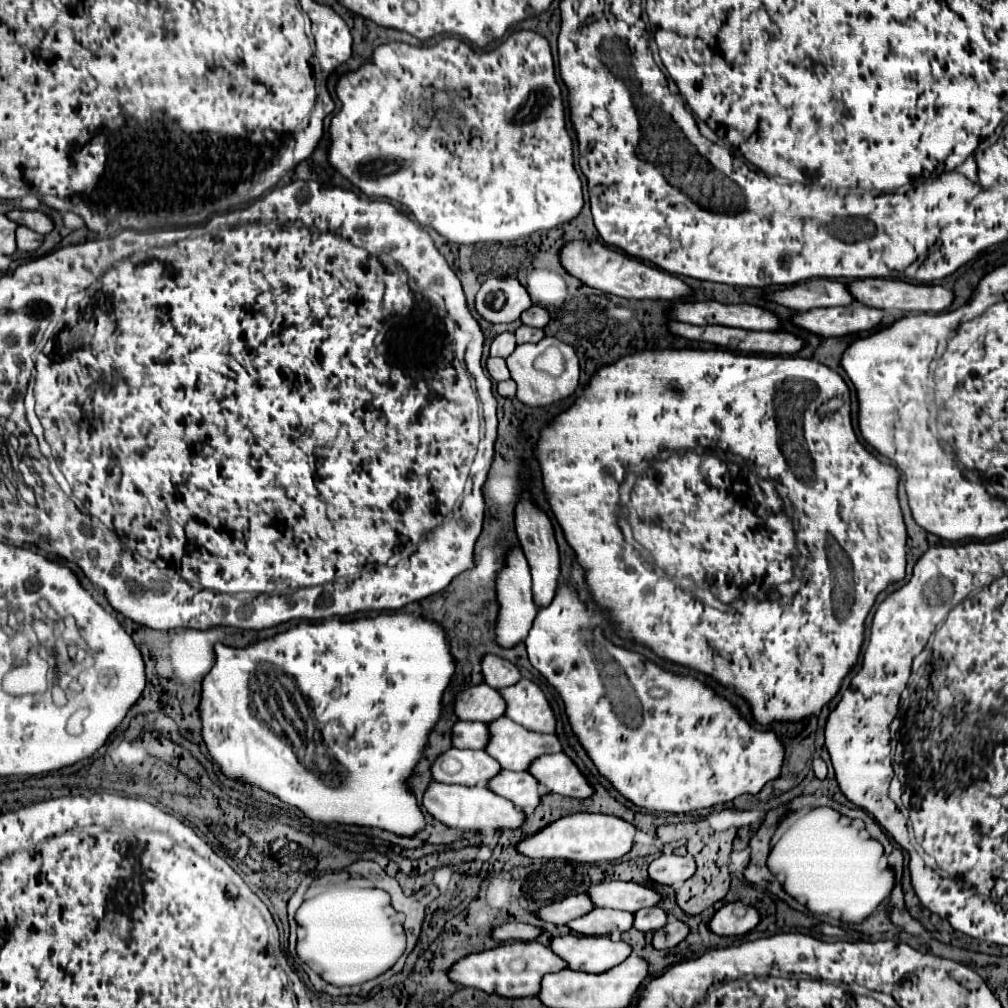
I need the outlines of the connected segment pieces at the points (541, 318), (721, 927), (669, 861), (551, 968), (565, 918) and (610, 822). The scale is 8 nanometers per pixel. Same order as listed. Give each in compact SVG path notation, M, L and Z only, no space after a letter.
M533 305L533 307L529 307L527 311L523 311L519 319L521 319L525 325L529 325L529 327L539 327L539 329L543 329L543 327L549 323L549 313L547 313L543 307Z
M727 903L711 919L711 931L717 935L745 935L755 929L761 915L755 907L745 903Z
M661 855L649 865L647 873L659 885L681 885L695 873L695 861L691 857Z
M517 941L461 957L457 963L449 967L447 977L455 985L481 989L489 995L495 993L501 997L531 997L535 995L535 991L539 991L539 983L543 975L561 971L563 967L565 967L563 959L559 959L549 947L537 941L529 941L529 943Z
M581 893L581 895L565 897L563 901L555 901L551 905L545 905L535 915L541 921L553 923L553 925L565 925L571 919L577 919L577 915L585 915L587 911L591 911L591 899L587 899L587 895Z
M573 813L561 817L547 827L539 829L535 835L525 837L515 845L517 853L529 859L569 859L579 863L597 863L597 861L613 861L623 857L635 837L635 827L619 817L603 815L603 813Z

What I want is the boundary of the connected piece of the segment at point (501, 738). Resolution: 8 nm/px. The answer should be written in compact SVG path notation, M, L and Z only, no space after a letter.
M499 717L487 723L489 741L485 753L489 753L501 769L527 771L527 763L545 753L559 753L561 745L555 735L529 731L507 717Z

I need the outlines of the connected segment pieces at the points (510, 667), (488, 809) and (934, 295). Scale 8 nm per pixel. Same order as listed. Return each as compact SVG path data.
M487 653L487 655L481 659L481 671L483 671L485 683L491 685L493 689L509 687L509 685L513 685L517 679L521 679L519 669L517 669L513 663L505 661L505 659L501 659L501 657L493 655L493 653Z
M431 781L425 795L423 795L423 807L443 825L459 829L459 831L497 831L497 829L517 829L523 825L525 815L519 811L513 803L507 799L487 791L487 787L475 785L447 785L439 781Z
M866 278L855 279L847 283L847 291L851 297L867 307L875 309L897 309L897 311L923 311L923 313L939 313L945 311L951 301L953 293L941 285L925 285L925 283L907 283L907 281L897 281L897 279L887 278Z

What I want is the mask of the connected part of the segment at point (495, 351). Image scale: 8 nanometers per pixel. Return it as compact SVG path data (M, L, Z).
M501 333L491 343L491 357L509 357L515 349L515 335L513 333Z

